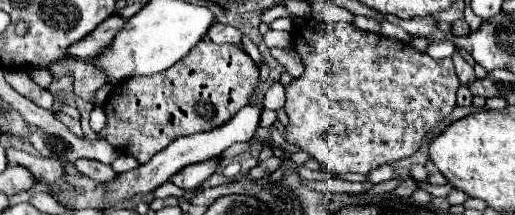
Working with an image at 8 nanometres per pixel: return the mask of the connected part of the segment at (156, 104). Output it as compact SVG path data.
M205 40L197 44L197 50L189 52L189 58L183 58L169 70L153 76L133 76L119 82L103 106L107 126L101 136L119 152L137 158L139 164L145 164L157 152L167 148L171 140L207 132L225 124L249 102L257 84L259 66L245 50L235 44L215 44Z

